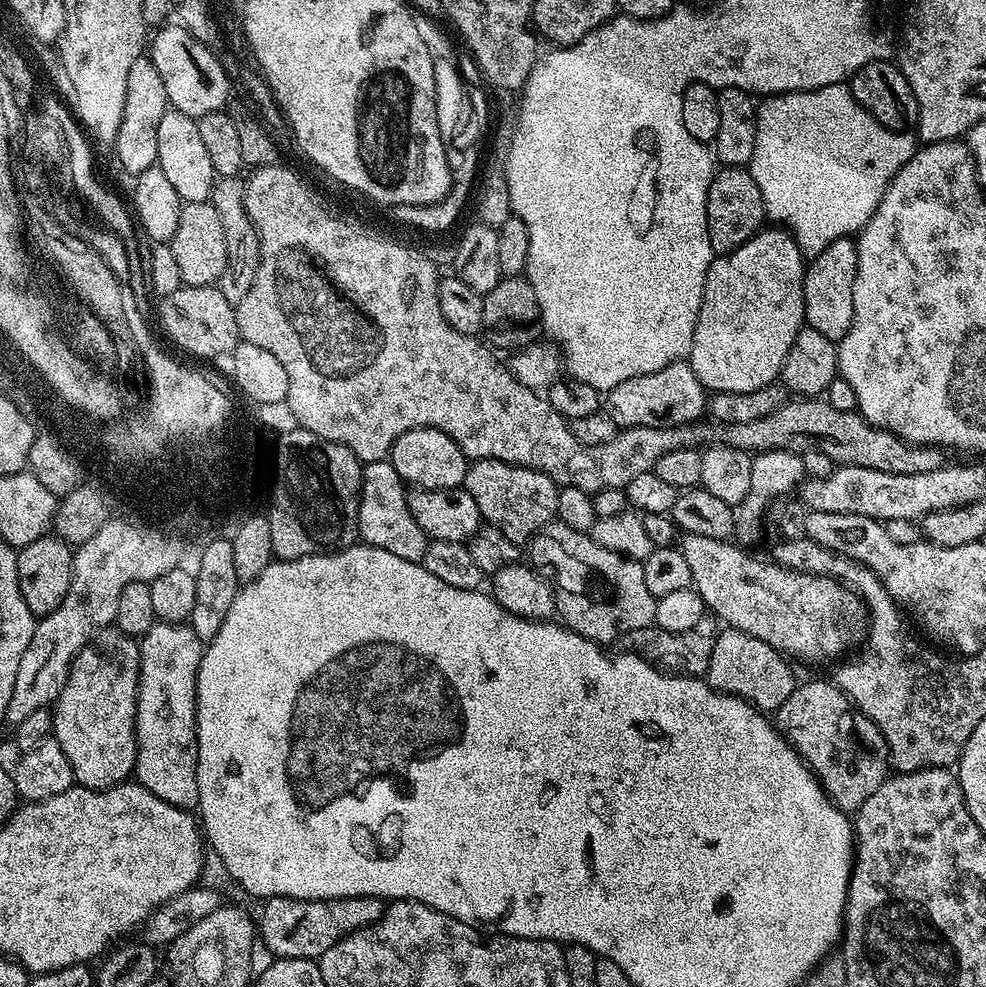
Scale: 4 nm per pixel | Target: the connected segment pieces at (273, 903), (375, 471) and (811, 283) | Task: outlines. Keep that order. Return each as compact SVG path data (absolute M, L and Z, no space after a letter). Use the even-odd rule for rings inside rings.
M269 896L258 916L258 938L276 958L316 960L345 934L376 923L385 905L374 896L350 896L339 900L299 900L293 896Z
M391 459L375 460L373 464L363 465L356 530L359 539L370 548L386 550L386 554L398 554L398 558L406 558L415 564L423 561L430 538L422 526L414 522L414 514L410 514L408 497Z
M851 239L830 242L826 250L811 257L804 270L804 319L807 327L837 342L847 334L854 318L855 277L856 245Z

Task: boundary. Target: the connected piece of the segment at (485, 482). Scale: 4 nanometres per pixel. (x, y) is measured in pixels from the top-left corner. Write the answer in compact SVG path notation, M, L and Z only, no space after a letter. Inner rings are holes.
M477 460L469 463L462 487L470 494L470 498L474 498L474 502L478 502L481 517L491 527L502 530L502 534L506 534L506 538L510 538L510 542L514 545L527 545L540 529L556 520L558 486L544 472L520 468L517 464L507 464L501 460Z

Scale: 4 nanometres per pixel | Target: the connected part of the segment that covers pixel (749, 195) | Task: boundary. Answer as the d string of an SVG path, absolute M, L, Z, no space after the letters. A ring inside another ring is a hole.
M724 166L713 175L706 198L706 214L708 215L708 246L716 254L733 252L737 246L745 244L751 236L755 236L765 227L764 199L760 197L759 188L747 167Z

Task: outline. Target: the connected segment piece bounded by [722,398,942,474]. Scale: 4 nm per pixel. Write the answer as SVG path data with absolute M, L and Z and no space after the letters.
M796 398L752 422L727 425L722 437L725 445L739 452L759 454L781 450L826 450L833 465L877 468L889 474L930 472L941 465L941 451L932 446L910 444L908 441L868 423L859 411L834 410L824 398Z

